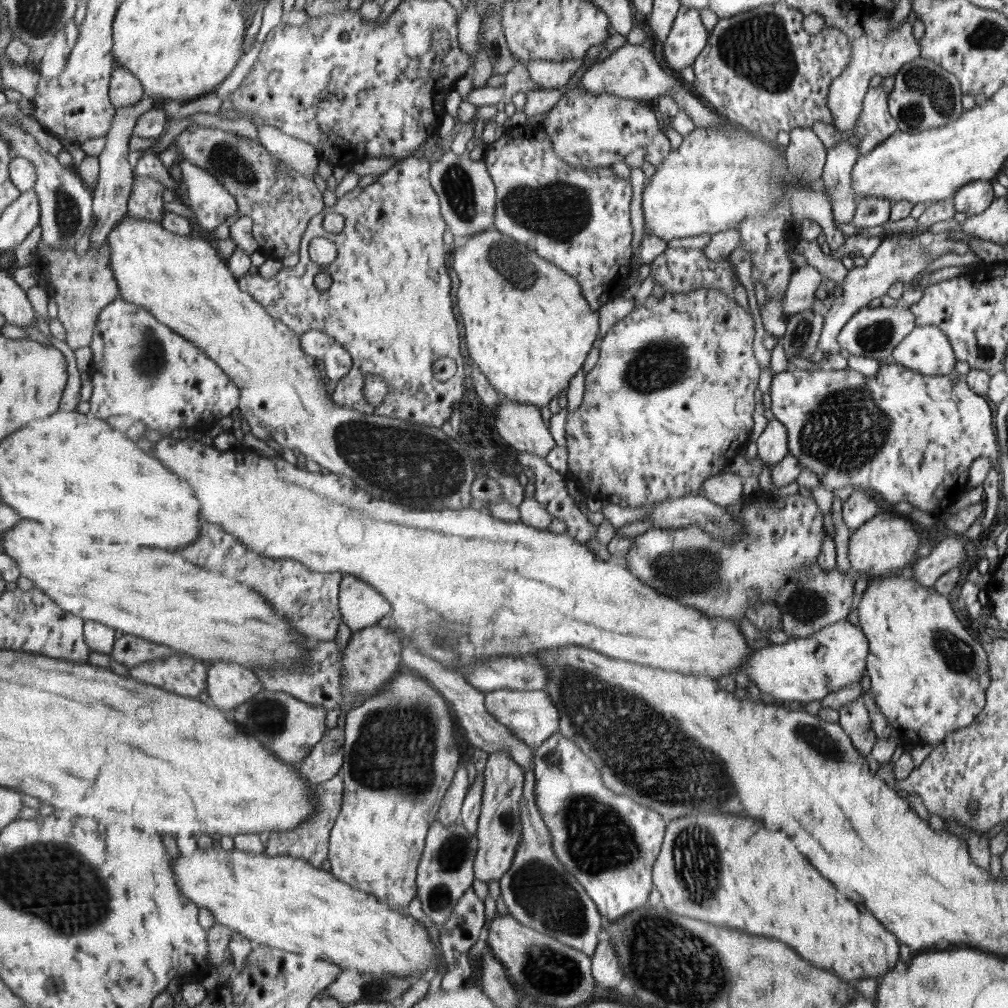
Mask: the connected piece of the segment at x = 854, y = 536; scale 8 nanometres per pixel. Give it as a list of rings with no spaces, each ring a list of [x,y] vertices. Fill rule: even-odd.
[[[879,512],[874,515],[870,520],[866,521],[861,527],[851,532],[848,542],[848,562],[852,570],[858,570],[858,572],[864,572],[868,574],[870,578],[880,577],[887,572],[899,572],[908,566],[912,560],[914,560],[914,554],[918,554],[918,545],[920,544],[920,536],[916,532],[914,522],[912,522],[907,516],[900,514],[886,514]]]

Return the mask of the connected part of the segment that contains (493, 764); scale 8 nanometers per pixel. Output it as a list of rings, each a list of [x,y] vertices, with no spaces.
[[[510,752],[490,754],[483,773],[483,812],[479,818],[476,834],[478,849],[474,857],[474,878],[489,883],[500,880],[511,868],[516,851],[523,841],[522,800],[526,775],[518,761],[512,760]]]

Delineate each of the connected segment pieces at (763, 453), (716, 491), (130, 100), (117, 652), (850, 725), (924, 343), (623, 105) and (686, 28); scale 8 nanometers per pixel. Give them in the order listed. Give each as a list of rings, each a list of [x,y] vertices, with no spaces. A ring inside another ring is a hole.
[[[774,419],[766,425],[762,434],[757,438],[758,456],[775,465],[788,453],[787,428],[778,419]]]
[[[728,471],[707,479],[703,483],[703,492],[700,492],[700,494],[708,497],[715,504],[728,508],[742,502],[744,497],[742,486],[744,483],[744,476],[740,473]]]
[[[118,66],[111,78],[111,102],[116,109],[134,105],[144,97],[144,88],[140,80],[128,69]]]
[[[125,634],[115,640],[114,650],[110,656],[120,664],[131,668],[146,661],[174,655],[176,652],[170,646],[156,644],[156,642],[140,636]]]
[[[863,696],[858,700],[843,704],[840,713],[839,726],[850,738],[854,749],[864,757],[868,757],[877,735],[871,730],[871,721],[865,708]]]
[[[915,326],[910,334],[894,347],[891,361],[923,376],[947,376],[954,375],[954,365],[958,360],[954,356],[954,348],[948,336],[940,328]]]
[[[580,87],[566,90],[556,104],[549,110],[546,119],[542,124],[542,129],[548,132],[552,138],[555,150],[564,161],[576,168],[610,168],[614,162],[625,160],[630,152],[636,148],[644,148],[652,142],[652,139],[662,130],[659,124],[659,113],[643,106],[640,100],[624,98],[610,93],[600,93],[594,95],[586,89]]]
[[[680,6],[672,29],[664,41],[664,58],[668,68],[680,72],[692,66],[708,42],[709,33],[700,18],[699,9]]]

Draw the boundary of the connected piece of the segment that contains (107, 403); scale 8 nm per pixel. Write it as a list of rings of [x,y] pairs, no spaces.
[[[117,298],[113,303],[108,304],[108,307],[105,307],[103,311],[100,311],[99,322],[96,323],[95,326],[94,338],[89,346],[92,348],[93,360],[88,372],[90,372],[92,384],[94,384],[92,395],[90,395],[90,400],[88,400],[90,404],[90,414],[99,416],[102,420],[109,420],[112,416],[116,416],[117,418],[125,418],[130,421],[142,421],[148,429],[158,430],[159,433],[168,436],[172,430],[182,426],[187,429],[190,427],[201,427],[206,430],[212,425],[217,424],[224,416],[231,414],[235,408],[239,407],[240,398],[242,396],[240,388],[215,364],[203,349],[195,345],[191,340],[188,340],[187,337],[180,336],[179,333],[168,328],[168,325],[162,324],[159,320],[156,320],[156,317],[151,312],[148,312],[139,305],[131,304],[130,301]]]

